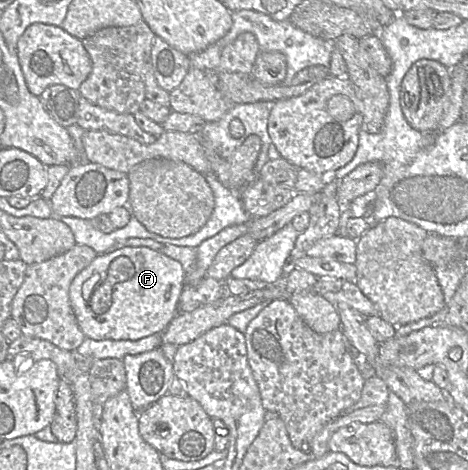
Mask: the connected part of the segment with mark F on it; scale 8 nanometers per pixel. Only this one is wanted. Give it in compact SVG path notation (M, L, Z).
M123 247L97 255L72 280L69 299L77 323L86 338L93 340L139 340L161 333L177 314L177 305L186 273L182 265L147 247Z

